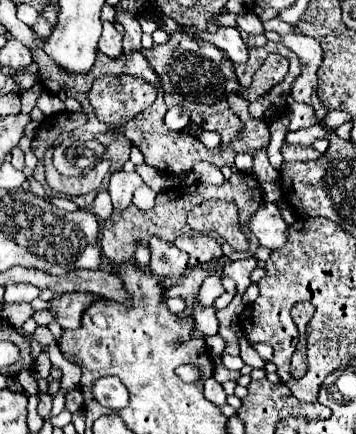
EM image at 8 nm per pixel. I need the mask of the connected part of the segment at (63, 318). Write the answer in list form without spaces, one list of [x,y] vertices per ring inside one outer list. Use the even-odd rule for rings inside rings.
[[[87,292],[59,294],[57,298],[49,300],[49,310],[53,312],[53,316],[61,324],[61,328],[75,330],[81,324],[83,308],[87,308],[93,300],[97,300],[97,296],[91,296]]]

